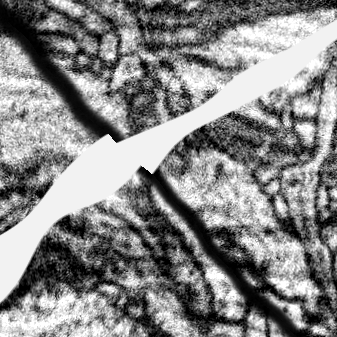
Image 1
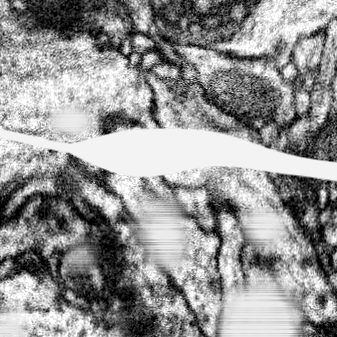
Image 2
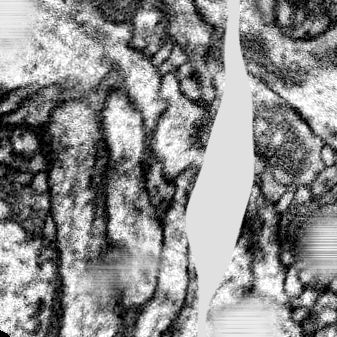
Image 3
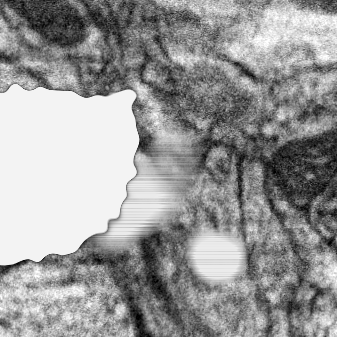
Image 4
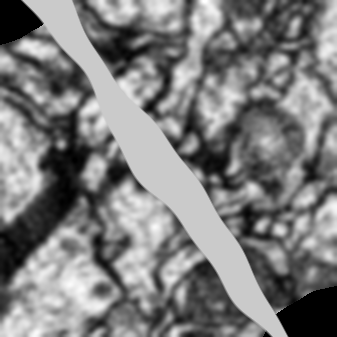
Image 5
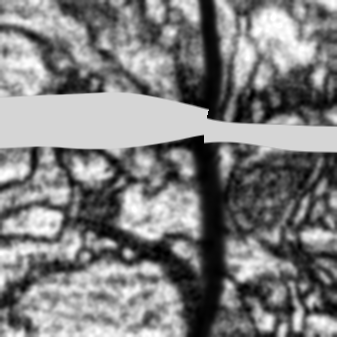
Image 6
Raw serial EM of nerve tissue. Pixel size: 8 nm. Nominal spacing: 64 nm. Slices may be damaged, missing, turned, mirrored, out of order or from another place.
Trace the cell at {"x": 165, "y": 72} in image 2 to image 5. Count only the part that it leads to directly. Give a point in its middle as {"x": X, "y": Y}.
{"x": 262, "y": 90}

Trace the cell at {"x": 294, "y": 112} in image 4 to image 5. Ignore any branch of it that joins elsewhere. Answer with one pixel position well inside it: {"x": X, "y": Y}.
{"x": 279, "y": 231}

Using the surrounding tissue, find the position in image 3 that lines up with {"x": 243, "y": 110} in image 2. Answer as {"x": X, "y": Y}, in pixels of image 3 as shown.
{"x": 278, "y": 164}

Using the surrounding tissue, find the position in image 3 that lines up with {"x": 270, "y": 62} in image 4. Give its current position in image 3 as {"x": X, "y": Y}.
{"x": 332, "y": 123}

